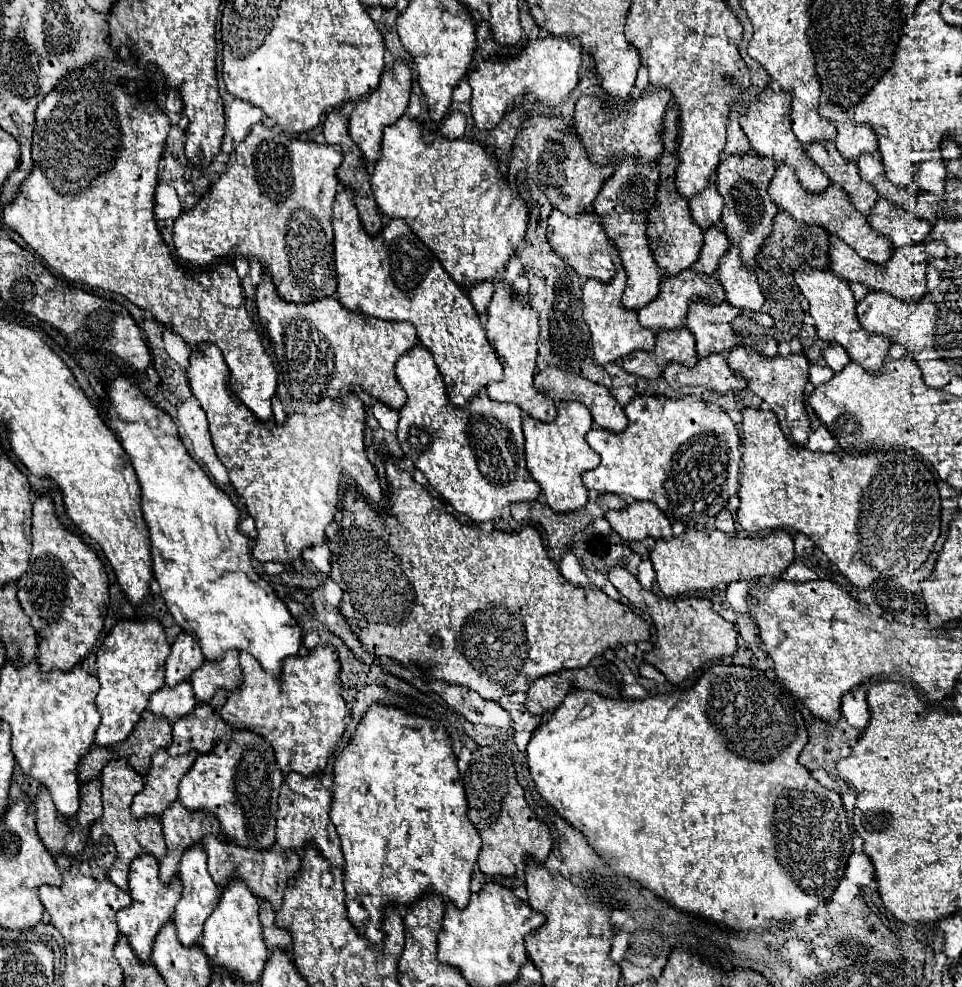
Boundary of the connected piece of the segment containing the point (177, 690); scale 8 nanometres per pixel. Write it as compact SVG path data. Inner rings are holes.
M189 682L177 684L175 688L161 688L149 700L147 710L161 718L183 718L197 706L193 688Z

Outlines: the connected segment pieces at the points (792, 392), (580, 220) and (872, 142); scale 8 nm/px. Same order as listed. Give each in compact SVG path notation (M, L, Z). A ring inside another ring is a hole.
M737 346L727 354L727 362L729 362L729 368L733 368L737 376L749 382L749 390L757 394L769 406L769 410L775 412L783 434L791 438L795 444L805 446L809 438L809 416L803 402L803 392L809 382L807 358L803 354L789 354L789 356L775 356L773 360L769 360L769 358L759 356L757 352Z
M553 210L547 220L547 242L553 248L553 252L569 266L573 268L583 280L599 280L609 282L613 280L615 272L619 270L619 254L617 248L611 244L611 240L605 236L605 230L601 228L601 222L595 214L587 212L581 216L567 216L559 210ZM617 258L617 268L615 268Z
M827 102L820 104L819 113L827 120L835 122L837 138L835 146L841 156L849 162L857 162L861 154L875 154L877 152L877 136L871 132L869 126L857 126L841 106Z

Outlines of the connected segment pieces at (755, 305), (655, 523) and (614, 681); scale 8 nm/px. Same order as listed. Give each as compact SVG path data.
M731 246L729 252L721 258L717 280L721 280L721 286L725 290L725 300L729 304L741 310L753 310L753 312L761 310L765 300L757 284L757 276L741 264L735 246Z
M631 502L623 510L609 510L605 514L611 528L629 542L641 542L645 538L669 540L673 530L665 514L655 508L653 502Z
M597 656L593 660L593 664L589 664L589 668L561 670L557 674L549 674L539 680L533 680L533 684L527 690L525 706L531 714L539 716L543 712L555 712L567 694L573 694L579 690L589 690L589 692L597 692L599 696L605 696L605 698L621 698L621 688L623 688L623 678L621 678L621 672L617 670L617 666L613 662L609 662L605 656Z

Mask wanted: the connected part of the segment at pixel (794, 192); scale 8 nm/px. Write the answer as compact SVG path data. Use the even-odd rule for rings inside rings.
M781 164L777 166L777 172L771 180L771 186L769 186L769 198L777 204L779 210L787 212L793 220L797 222L803 222L807 226L821 226L825 228L831 236L837 236L841 238L845 244L849 244L863 260L869 260L869 262L875 262L875 264L881 264L881 262L887 262L893 254L893 246L889 240L885 240L881 234L877 234L865 216L861 216L853 204L849 202L849 196L845 194L843 188L839 188L837 184L829 184L829 188L825 190L825 194L809 194L801 188L801 184L797 182L793 170L787 166L787 164Z

